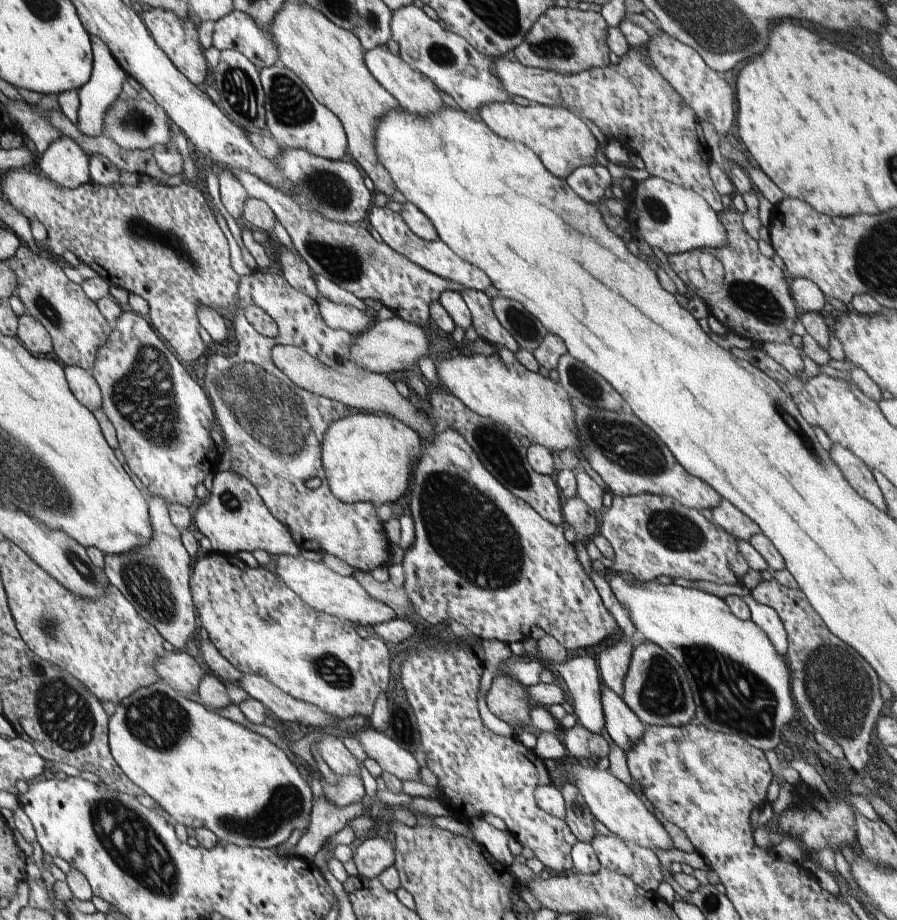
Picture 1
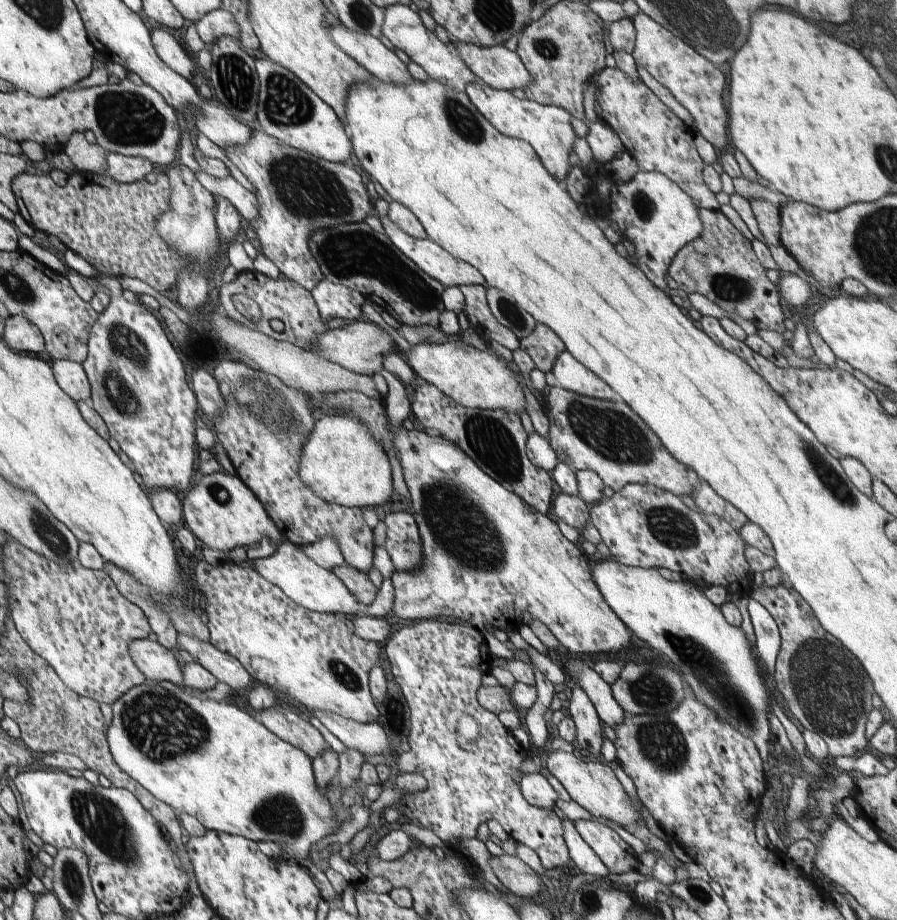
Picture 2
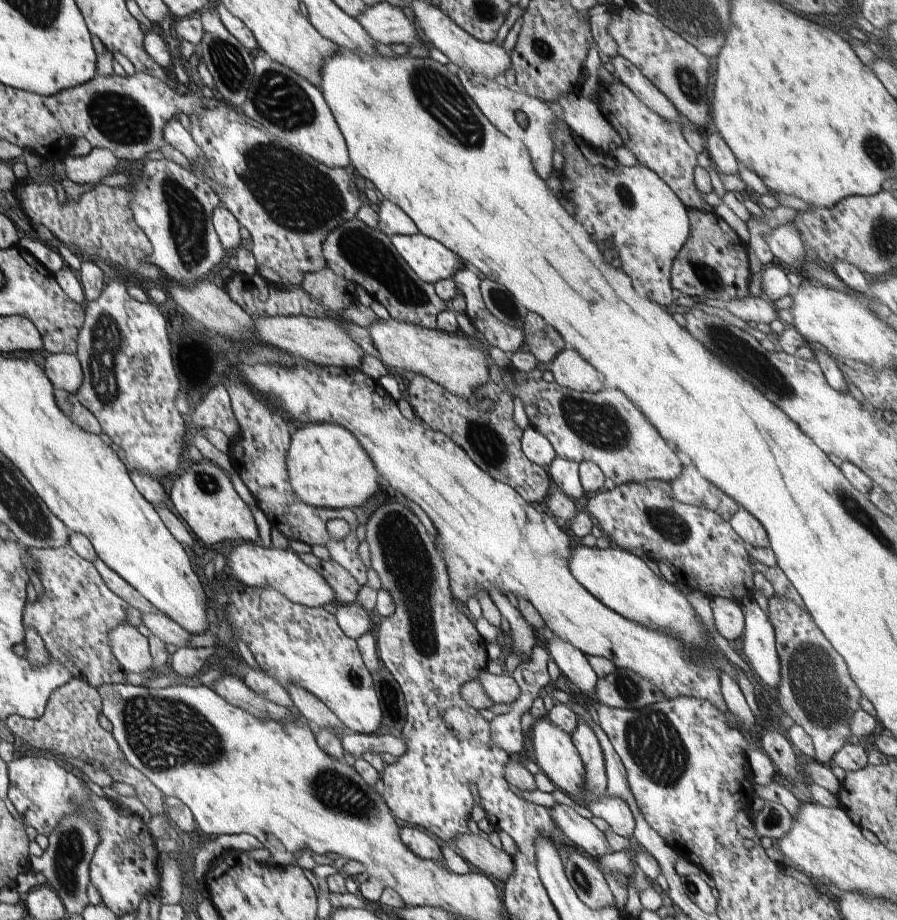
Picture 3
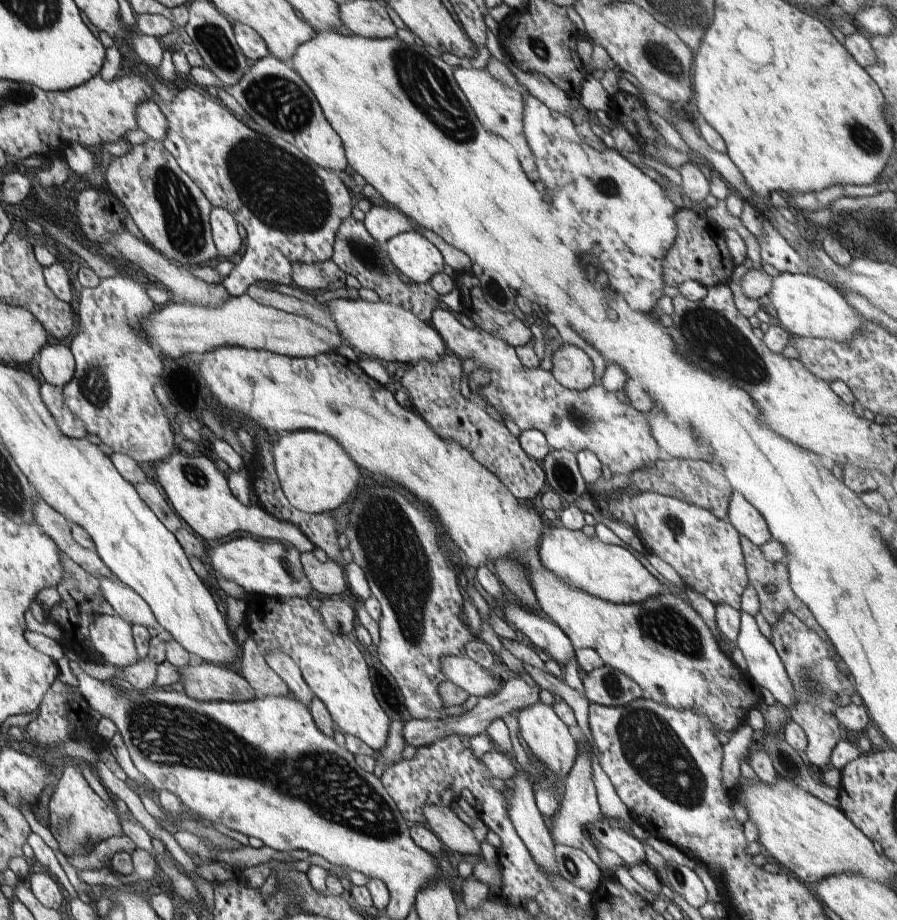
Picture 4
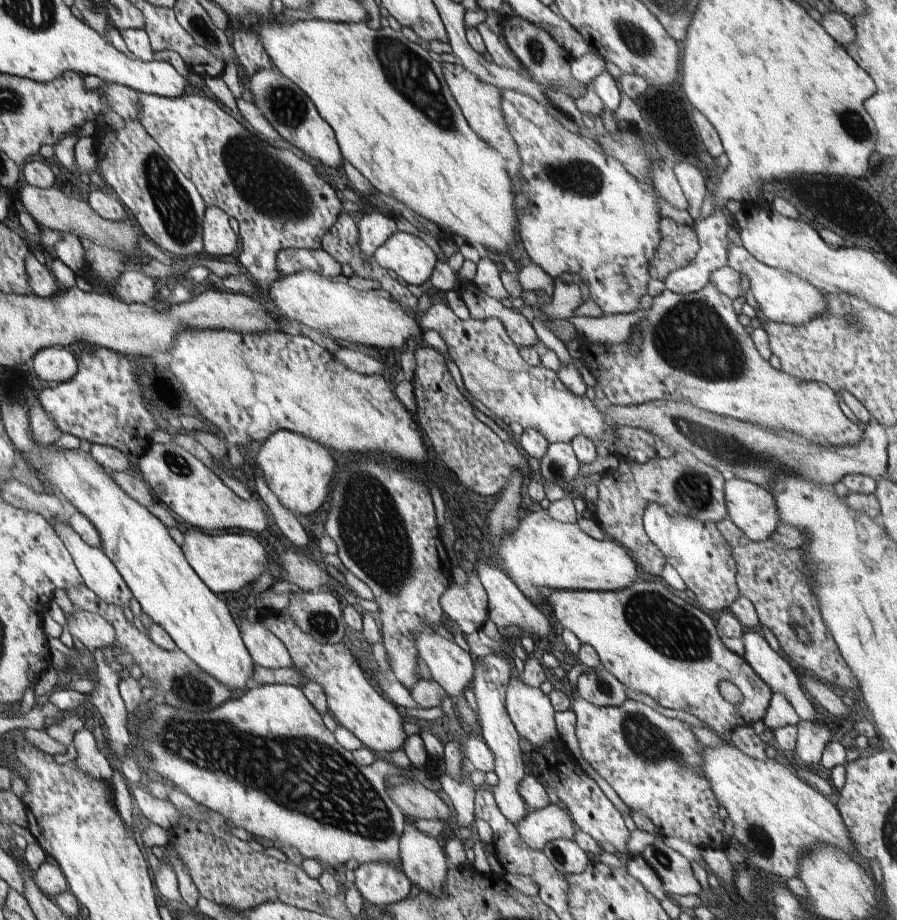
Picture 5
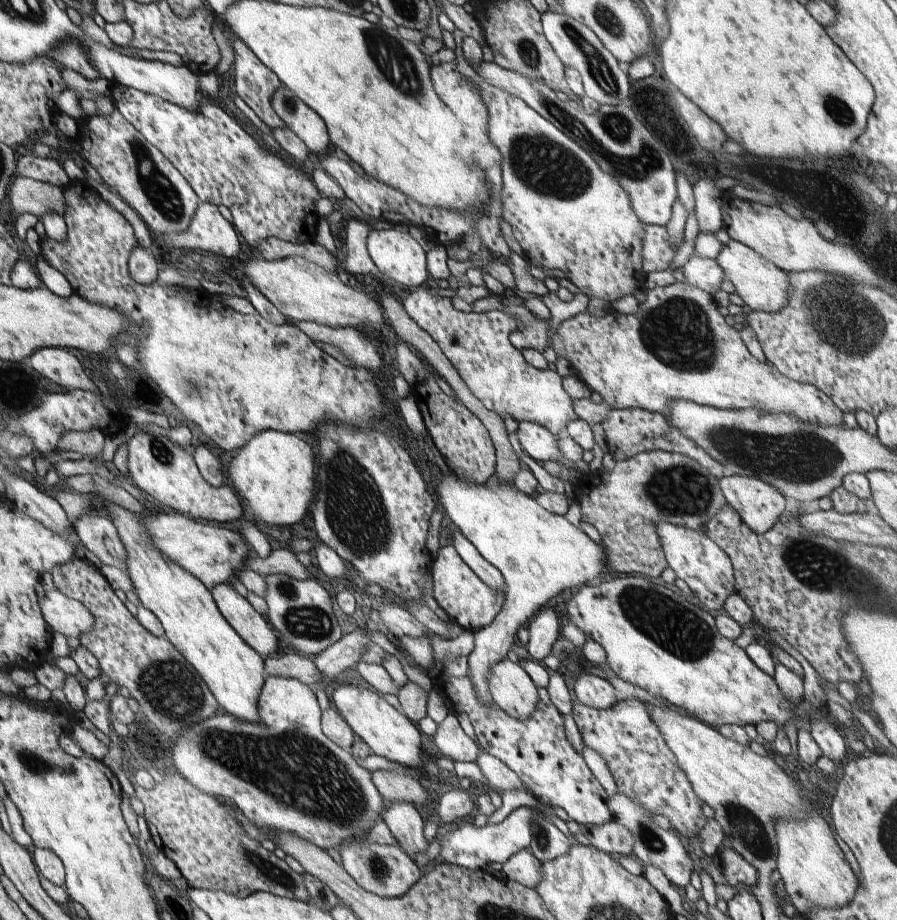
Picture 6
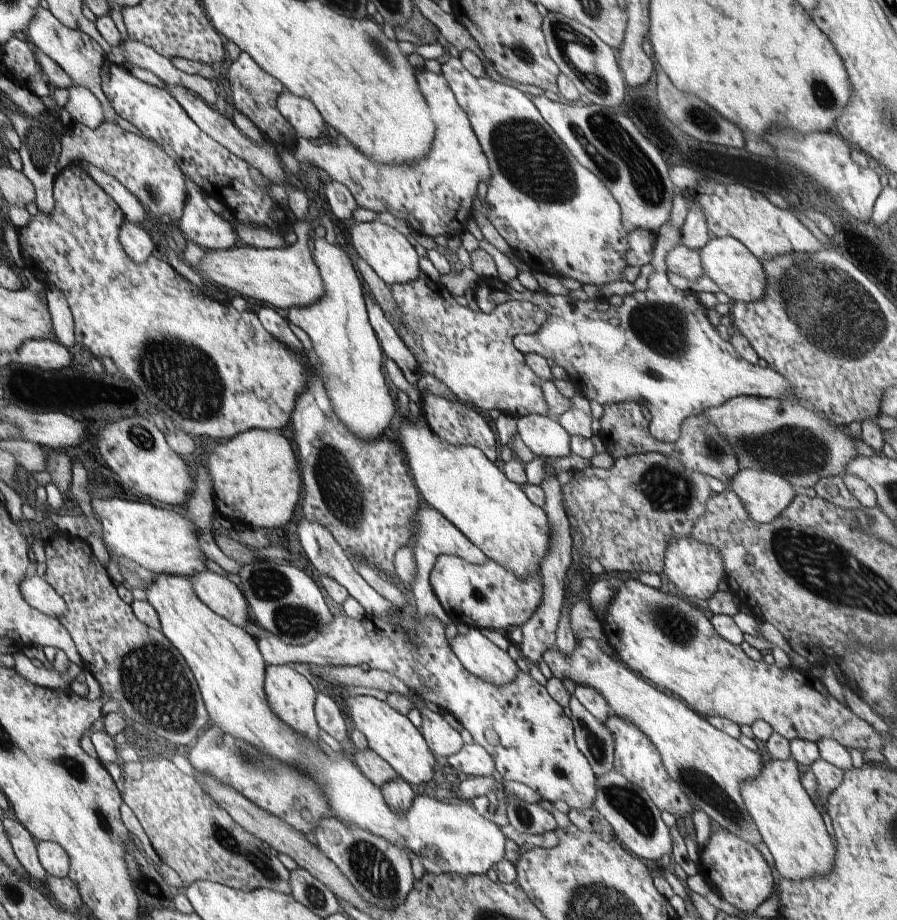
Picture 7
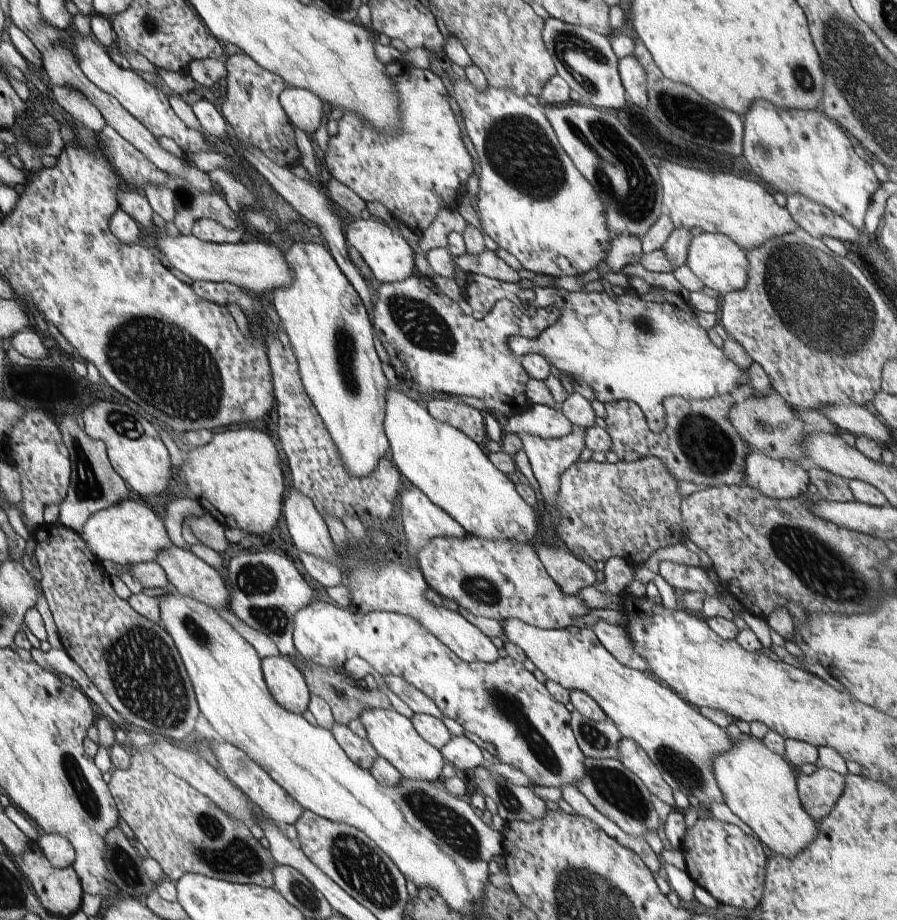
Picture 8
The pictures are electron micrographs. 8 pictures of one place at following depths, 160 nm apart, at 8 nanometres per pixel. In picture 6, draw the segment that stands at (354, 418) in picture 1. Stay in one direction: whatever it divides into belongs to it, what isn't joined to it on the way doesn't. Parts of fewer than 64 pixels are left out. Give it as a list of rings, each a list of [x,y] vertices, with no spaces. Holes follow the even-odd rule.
[[[274,429],[258,433],[253,440],[244,445],[230,463],[230,480],[234,483],[234,490],[241,498],[244,517],[251,518],[263,524],[296,524],[300,522],[308,508],[315,492],[315,464],[316,455],[308,442],[298,438],[295,433],[275,431]]]

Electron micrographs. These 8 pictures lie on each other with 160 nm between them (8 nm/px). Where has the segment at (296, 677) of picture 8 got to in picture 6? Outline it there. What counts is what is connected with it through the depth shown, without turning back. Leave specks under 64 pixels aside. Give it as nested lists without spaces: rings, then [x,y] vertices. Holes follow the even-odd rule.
[[[269,676],[265,681],[264,688],[257,700],[257,709],[260,720],[258,722],[249,723],[235,718],[233,714],[218,712],[213,717],[207,718],[205,721],[194,723],[180,731],[174,738],[172,744],[172,762],[174,762],[174,770],[180,773],[186,780],[197,786],[203,793],[213,796],[217,800],[232,804],[243,812],[246,821],[250,821],[258,828],[266,827],[272,831],[290,833],[300,837],[304,841],[311,842],[319,849],[328,850],[328,848],[338,848],[340,844],[349,839],[358,839],[358,836],[370,832],[378,822],[382,822],[383,813],[387,809],[387,802],[378,792],[376,785],[373,783],[373,774],[365,767],[360,766],[354,759],[353,755],[334,744],[323,732],[321,727],[321,710],[316,700],[314,688],[296,679],[287,679],[284,677]]]

